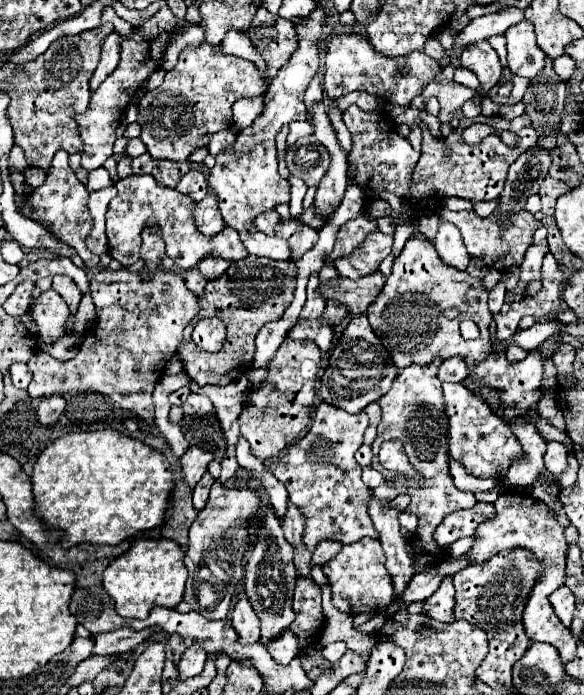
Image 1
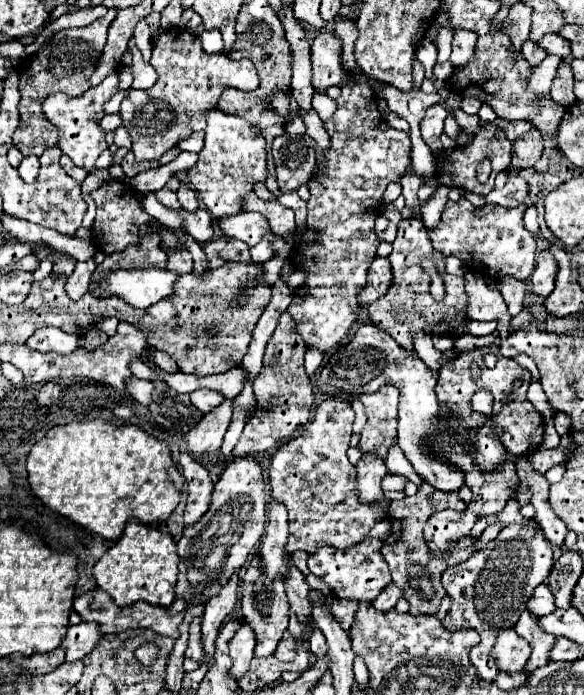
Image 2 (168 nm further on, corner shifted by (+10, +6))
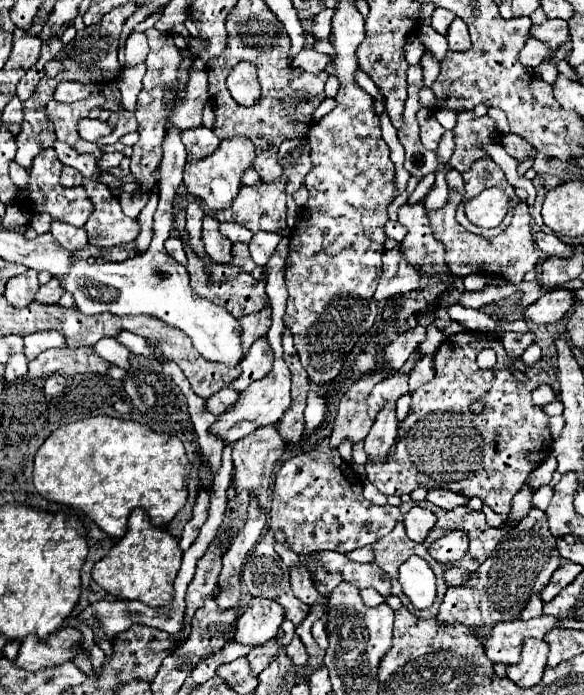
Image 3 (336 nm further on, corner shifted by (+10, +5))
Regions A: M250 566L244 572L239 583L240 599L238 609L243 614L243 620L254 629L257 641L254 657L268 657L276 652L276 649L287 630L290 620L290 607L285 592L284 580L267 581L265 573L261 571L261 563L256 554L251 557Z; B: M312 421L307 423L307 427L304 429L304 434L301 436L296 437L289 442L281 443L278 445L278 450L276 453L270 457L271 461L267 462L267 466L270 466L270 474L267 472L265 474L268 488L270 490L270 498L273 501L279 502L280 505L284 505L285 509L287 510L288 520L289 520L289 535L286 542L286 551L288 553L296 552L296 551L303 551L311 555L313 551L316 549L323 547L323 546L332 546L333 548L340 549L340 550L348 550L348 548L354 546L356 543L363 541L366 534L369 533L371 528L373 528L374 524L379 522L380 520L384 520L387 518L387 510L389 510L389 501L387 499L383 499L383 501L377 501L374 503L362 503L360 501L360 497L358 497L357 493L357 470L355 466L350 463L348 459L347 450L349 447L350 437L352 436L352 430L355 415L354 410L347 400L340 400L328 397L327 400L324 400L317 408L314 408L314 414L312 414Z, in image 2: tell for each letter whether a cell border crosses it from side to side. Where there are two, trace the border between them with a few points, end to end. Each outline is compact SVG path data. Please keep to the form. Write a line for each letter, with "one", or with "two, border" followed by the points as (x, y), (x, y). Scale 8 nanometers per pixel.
A: one
B: one

